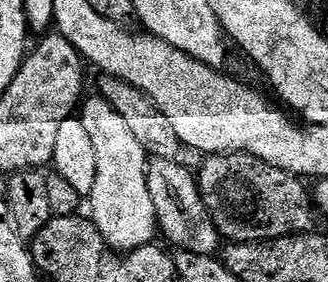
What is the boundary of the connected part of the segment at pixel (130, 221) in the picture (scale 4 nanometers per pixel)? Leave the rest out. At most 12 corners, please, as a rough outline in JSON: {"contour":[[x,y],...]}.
{"contour":[[100,96],[79,106],[95,148],[88,213],[128,252],[158,237],[147,151]]}

